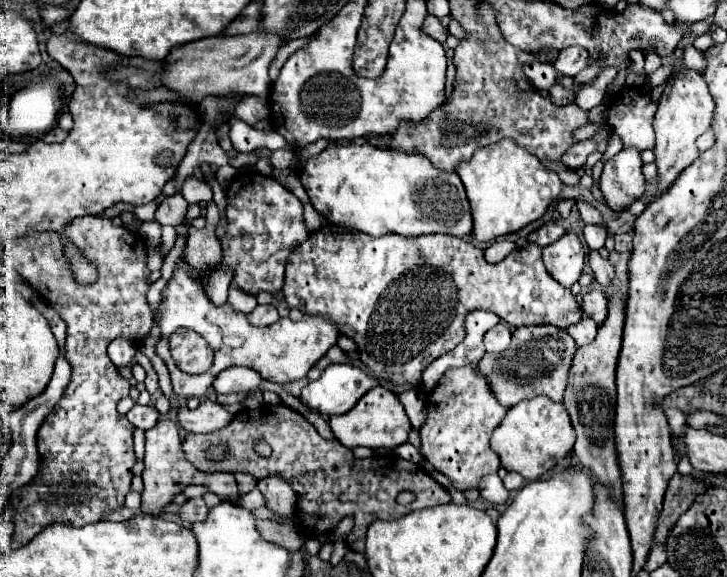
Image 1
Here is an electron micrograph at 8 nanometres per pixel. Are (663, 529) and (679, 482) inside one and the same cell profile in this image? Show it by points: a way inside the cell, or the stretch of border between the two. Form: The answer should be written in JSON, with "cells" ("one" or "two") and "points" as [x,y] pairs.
{"cells":"one","points":[[667,505]]}

